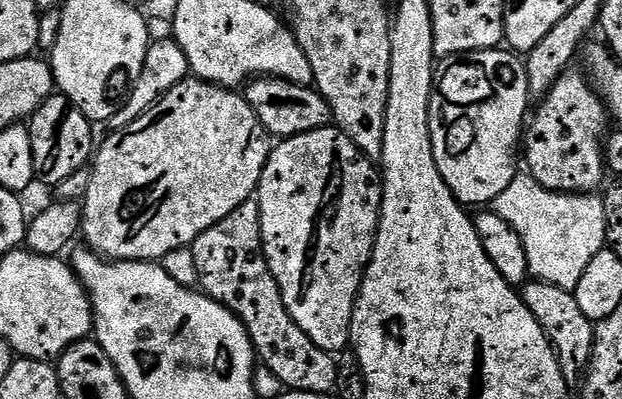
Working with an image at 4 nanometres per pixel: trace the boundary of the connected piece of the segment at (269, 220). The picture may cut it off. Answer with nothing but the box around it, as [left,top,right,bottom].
[256,126,382,353]

